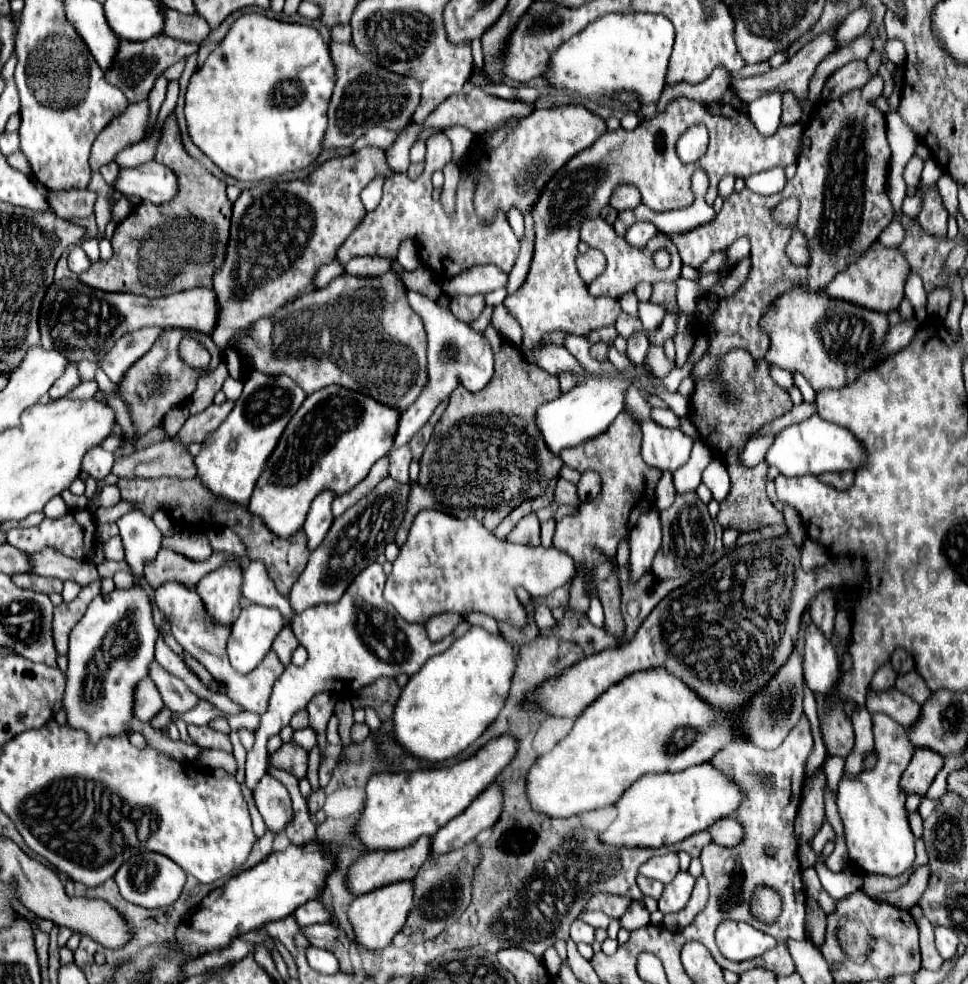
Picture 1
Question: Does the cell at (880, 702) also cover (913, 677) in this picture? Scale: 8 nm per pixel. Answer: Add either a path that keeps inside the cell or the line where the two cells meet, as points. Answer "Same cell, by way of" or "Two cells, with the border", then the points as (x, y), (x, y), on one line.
Two cells, with the border (895, 688), (911, 697), (921, 706)

